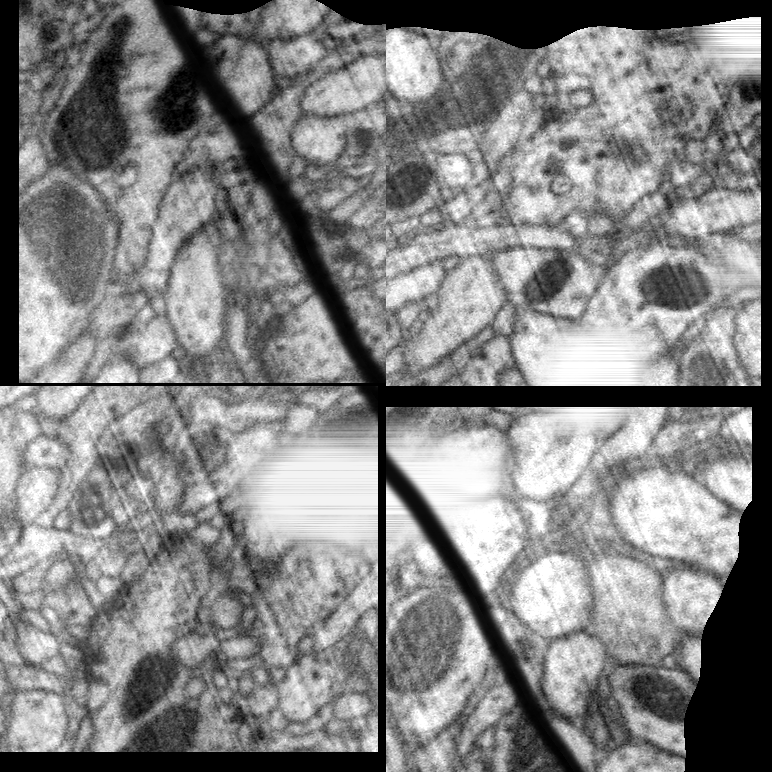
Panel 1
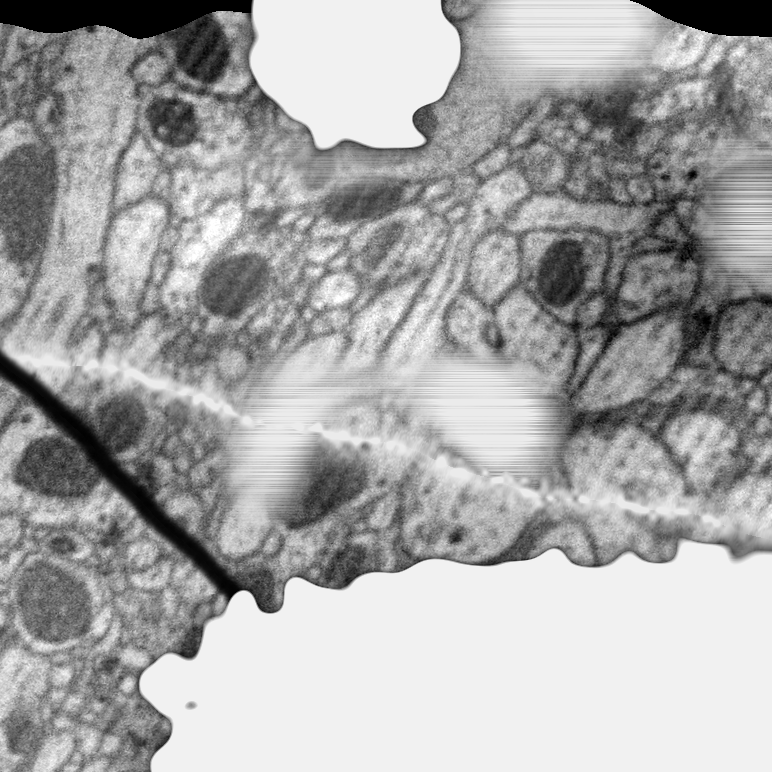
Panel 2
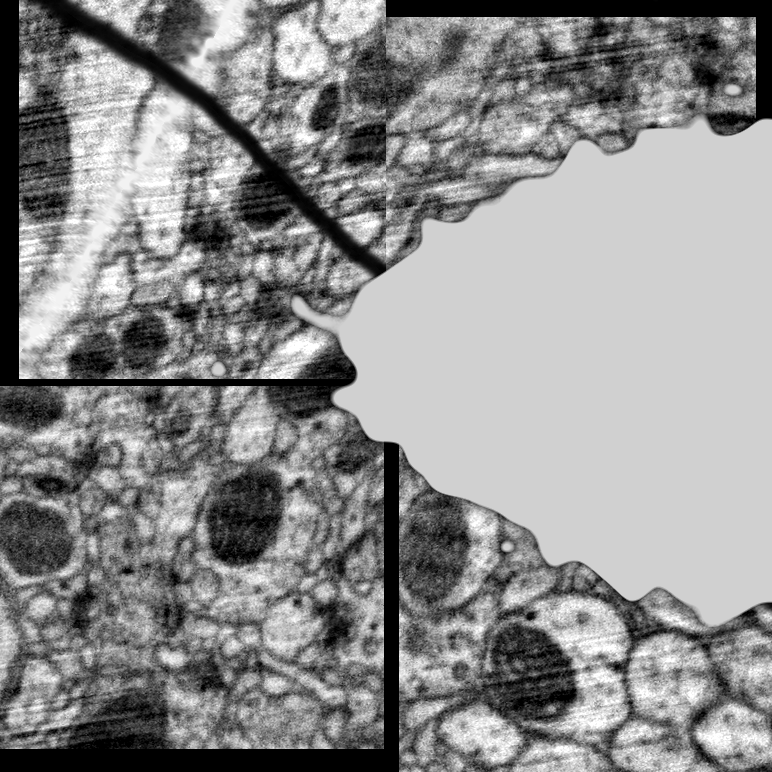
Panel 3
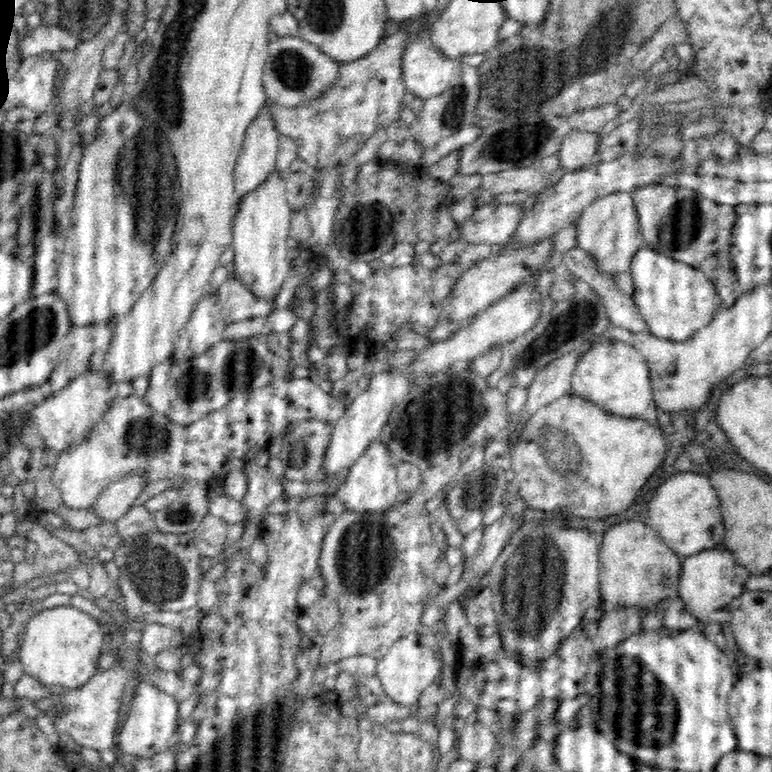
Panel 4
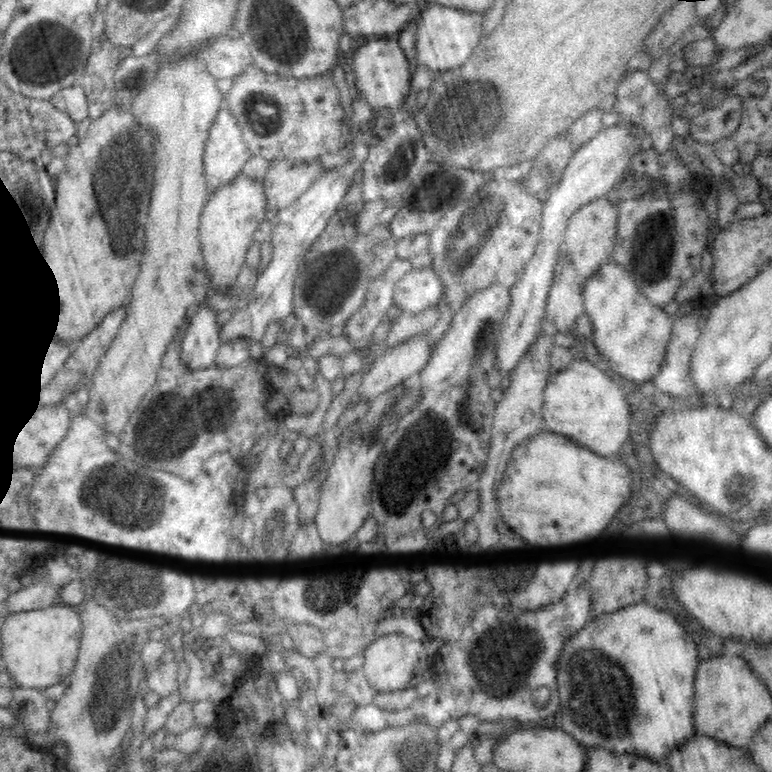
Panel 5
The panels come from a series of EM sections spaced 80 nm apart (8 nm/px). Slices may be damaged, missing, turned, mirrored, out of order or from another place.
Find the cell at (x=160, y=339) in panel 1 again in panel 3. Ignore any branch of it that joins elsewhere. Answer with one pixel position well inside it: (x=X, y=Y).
(x=231, y=159)

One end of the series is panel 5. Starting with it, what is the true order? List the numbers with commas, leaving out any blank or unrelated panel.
5, 2, 3, 4, 1

